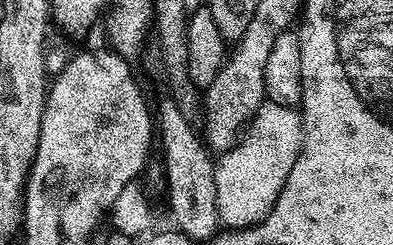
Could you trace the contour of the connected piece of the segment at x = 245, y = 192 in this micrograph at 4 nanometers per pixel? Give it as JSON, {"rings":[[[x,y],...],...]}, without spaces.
{"rings":[[[265,101],[245,134],[230,151],[215,159],[217,213],[224,228],[251,227],[268,215],[303,148],[303,121],[298,110]]]}

